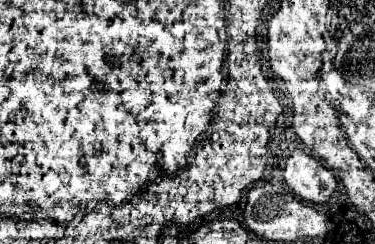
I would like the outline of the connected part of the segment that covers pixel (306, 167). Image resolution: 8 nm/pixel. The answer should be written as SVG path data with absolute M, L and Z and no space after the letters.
M295 152L289 156L285 166L285 180L295 196L315 204L327 202L337 188L333 172L305 152Z

